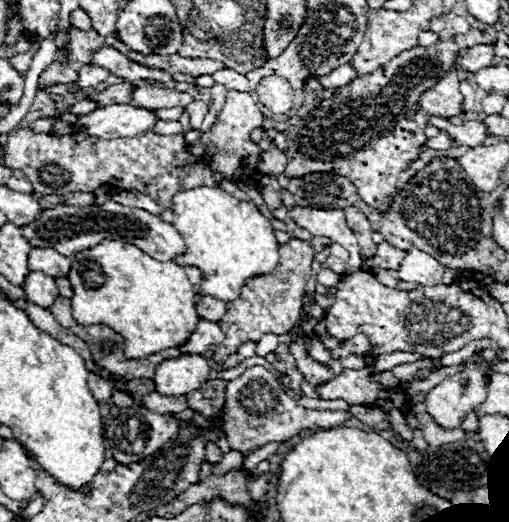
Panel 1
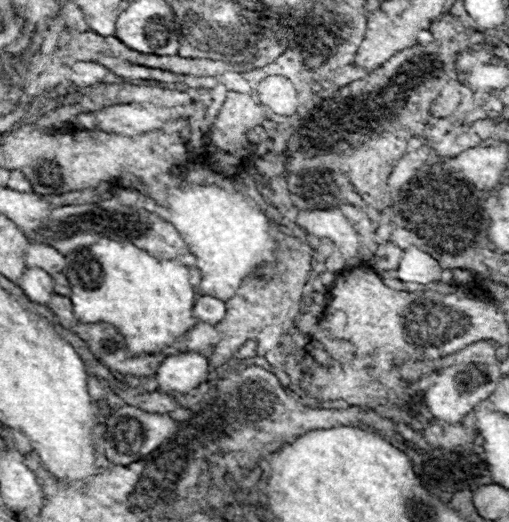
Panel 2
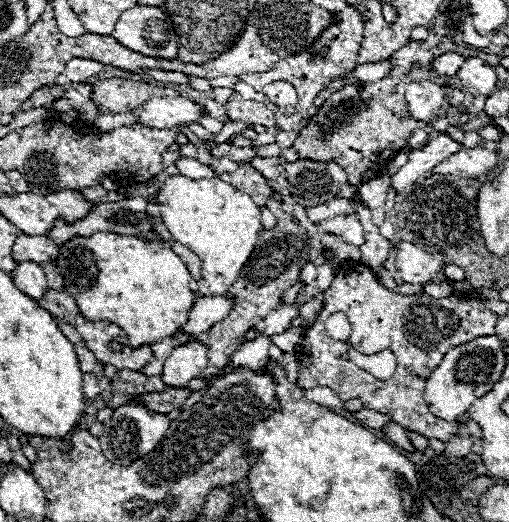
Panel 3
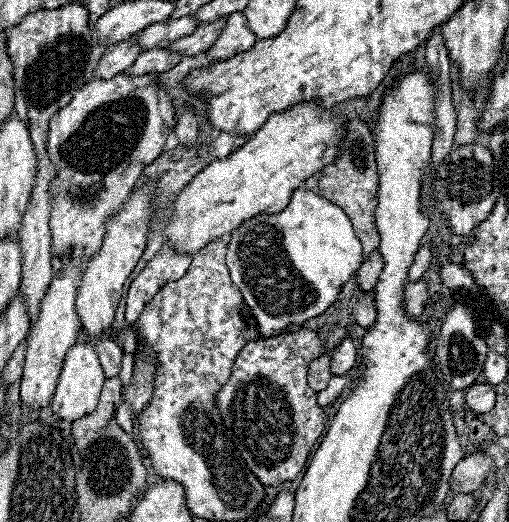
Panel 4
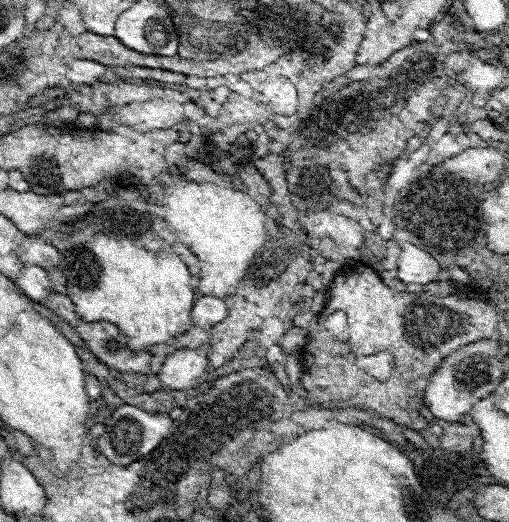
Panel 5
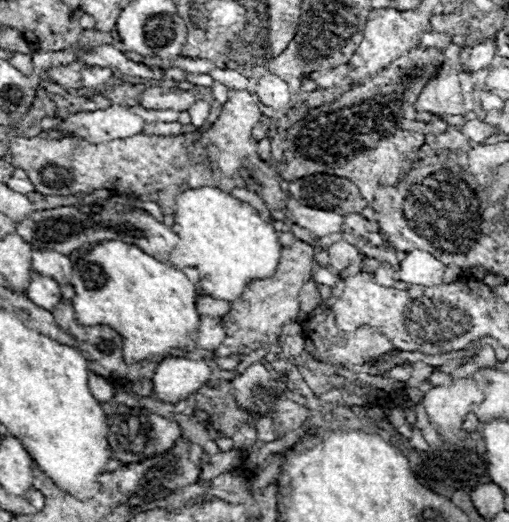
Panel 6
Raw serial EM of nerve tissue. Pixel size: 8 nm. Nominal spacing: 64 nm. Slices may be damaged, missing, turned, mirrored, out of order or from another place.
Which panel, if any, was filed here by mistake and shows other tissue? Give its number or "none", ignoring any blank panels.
4

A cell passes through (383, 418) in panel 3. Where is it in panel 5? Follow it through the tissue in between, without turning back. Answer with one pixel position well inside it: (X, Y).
(231, 430)

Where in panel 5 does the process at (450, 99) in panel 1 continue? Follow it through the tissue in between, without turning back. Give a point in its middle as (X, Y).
(456, 95)

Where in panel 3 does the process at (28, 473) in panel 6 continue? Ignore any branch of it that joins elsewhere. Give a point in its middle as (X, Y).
(21, 497)

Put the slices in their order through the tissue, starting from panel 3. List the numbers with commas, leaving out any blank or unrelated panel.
3, 5, 2, 1, 6

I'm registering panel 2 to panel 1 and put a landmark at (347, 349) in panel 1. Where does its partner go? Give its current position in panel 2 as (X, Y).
(347, 349)

